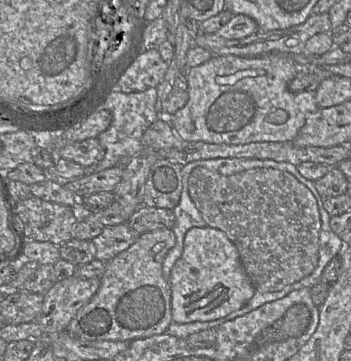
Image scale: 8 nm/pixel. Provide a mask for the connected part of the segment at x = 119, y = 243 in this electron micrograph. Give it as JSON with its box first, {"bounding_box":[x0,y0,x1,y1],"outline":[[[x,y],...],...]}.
{"bounding_box":[92,223,139,262],"outline":[[[127,223],[105,226],[100,235],[92,240],[94,256],[109,262],[134,244],[139,236]]]}

